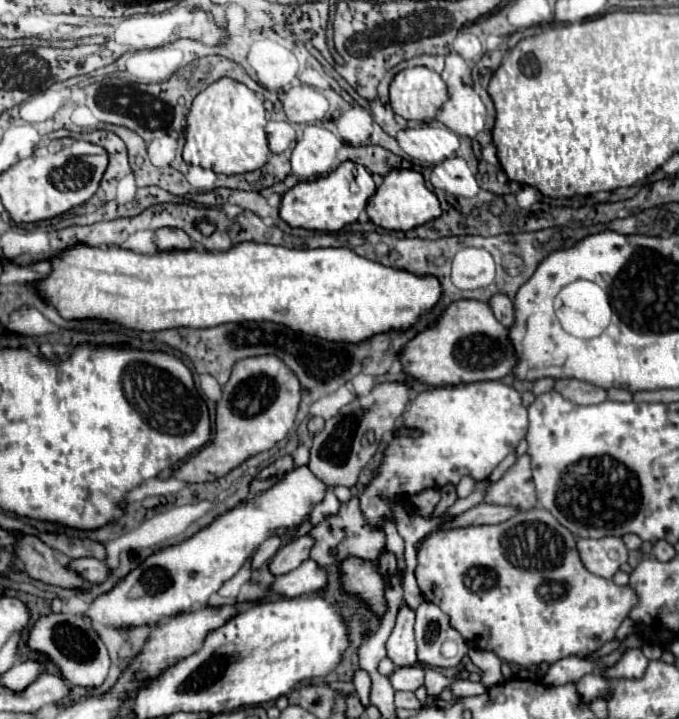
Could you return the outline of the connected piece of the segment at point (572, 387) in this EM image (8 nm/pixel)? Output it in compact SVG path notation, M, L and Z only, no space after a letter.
M559 379L553 389L561 393L565 399L579 403L579 405L593 405L593 403L601 403L607 399L605 389L585 383L585 381L577 381L577 379Z

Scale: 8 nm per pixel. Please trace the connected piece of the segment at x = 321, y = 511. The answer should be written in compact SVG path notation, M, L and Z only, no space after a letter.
M329 491L327 495L325 495L325 499L313 509L313 513L309 515L309 521L313 523L313 525L319 525L325 517L329 517L329 515L337 515L339 513L339 499L335 497L335 493L333 491Z

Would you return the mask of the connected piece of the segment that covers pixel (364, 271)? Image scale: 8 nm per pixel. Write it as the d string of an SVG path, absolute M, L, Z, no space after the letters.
M245 241L245 243L237 243L227 251L197 251L197 249L173 249L173 251L157 251L155 255L145 255L145 253L135 253L129 249L121 249L121 247L91 247L91 245L73 245L61 253L57 253L55 257L51 257L51 271L47 277L37 279L31 283L33 289L37 291L37 295L47 301L49 305L53 305L59 315L67 321L85 321L85 319L97 319L97 321L105 321L105 323L119 323L127 329L137 329L137 331L161 331L161 329L171 329L171 327L213 327L213 325L223 325L223 323L243 323L243 321L273 321L273 323L281 323L291 327L293 331L301 331L307 335L315 335L321 339L329 339L329 341L349 341L349 343L361 343L365 339L369 339L375 333L383 333L383 331L391 331L391 329L409 329L411 325L415 325L417 317L423 315L425 311L429 311L441 297L441 285L437 281L437 277L433 275L425 275L425 277L417 277L413 273L401 271L401 269L391 269L385 267L381 263L369 261L365 257L359 257L357 253L353 253L347 247L339 247L339 249L287 249L287 247L275 247L275 245L263 245L263 243L255 243L255 241Z

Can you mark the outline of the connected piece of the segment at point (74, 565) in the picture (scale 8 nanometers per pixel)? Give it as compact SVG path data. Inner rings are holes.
M91 557L73 559L69 563L69 569L75 571L77 575L81 575L89 583L103 583L109 575L109 569L105 567L105 563L99 561L99 559L91 559Z

